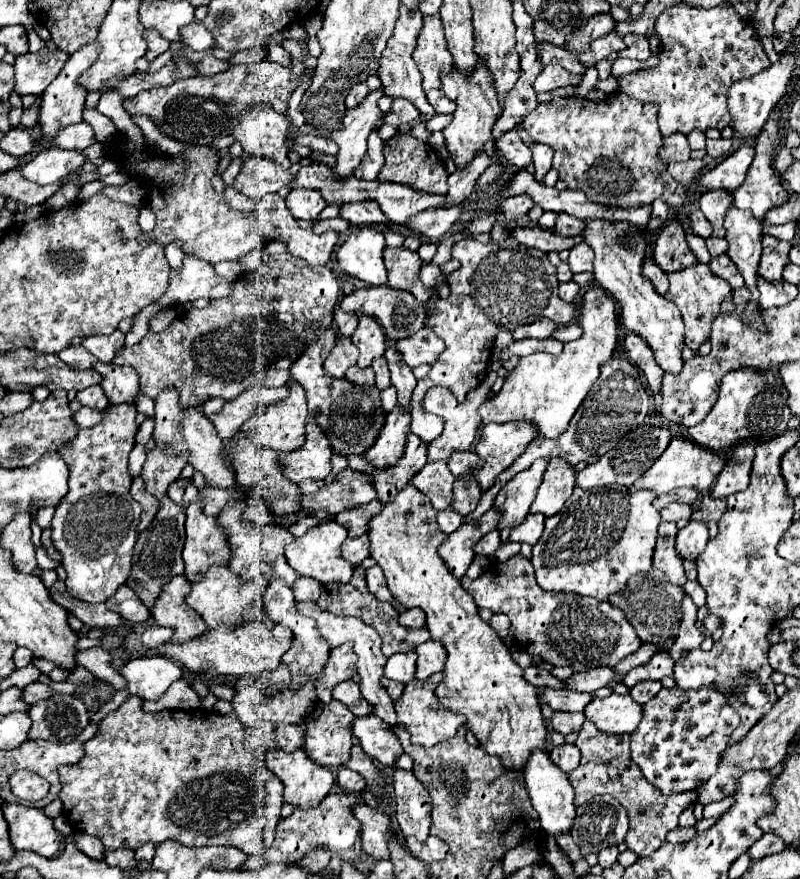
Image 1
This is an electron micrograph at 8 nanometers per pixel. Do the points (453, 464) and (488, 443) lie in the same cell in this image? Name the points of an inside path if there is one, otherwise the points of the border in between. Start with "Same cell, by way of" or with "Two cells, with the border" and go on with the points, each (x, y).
Two cells, with the border (465, 476), (473, 468), (478, 468), (479, 466), (481, 466), (481, 464), (483, 464), (483, 461), (477, 456), (473, 449)

